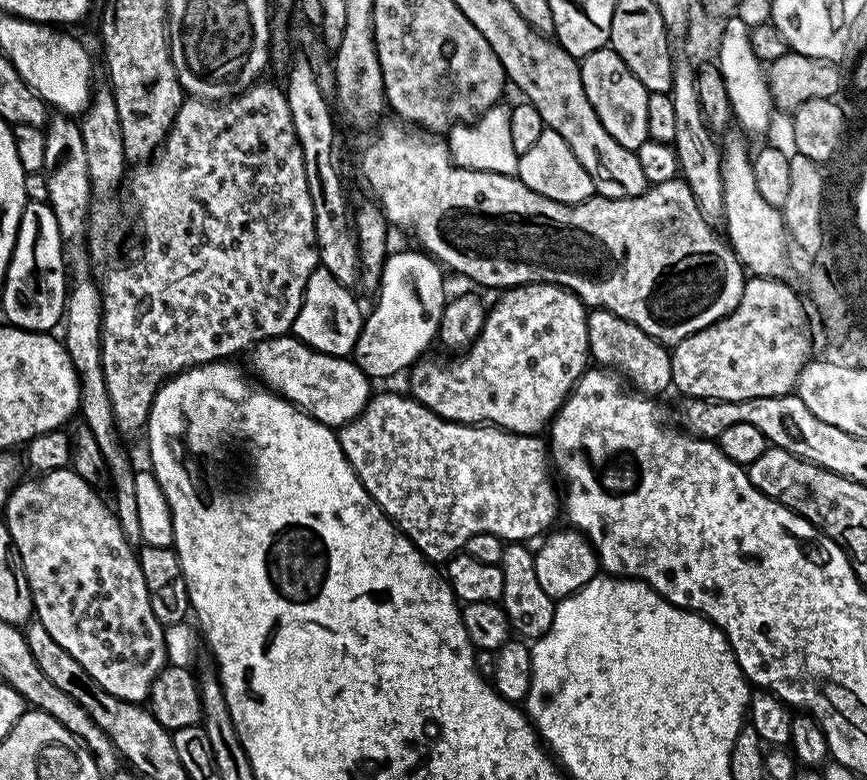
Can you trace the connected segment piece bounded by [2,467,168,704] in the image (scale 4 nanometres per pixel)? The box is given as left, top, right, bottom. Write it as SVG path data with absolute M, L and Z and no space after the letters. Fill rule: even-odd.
M71 467L59 468L53 472L46 472L37 475L36 480L28 480L17 483L8 496L6 506L2 510L2 522L10 530L10 538L14 538L14 546L18 546L18 558L22 558L22 570L26 570L26 582L30 582L30 594L32 595L32 611L35 619L42 626L46 626L46 631L53 636L54 642L102 686L114 698L122 698L131 704L144 704L148 699L152 683L161 670L166 667L168 655L166 654L166 642L164 641L165 625L154 618L154 610L150 606L150 594L146 590L146 578L142 578L142 566L137 549L130 542L126 542L126 534L122 534L122 526L116 519L115 511L111 507L104 505L103 500L96 494L95 487L91 483L83 480Z

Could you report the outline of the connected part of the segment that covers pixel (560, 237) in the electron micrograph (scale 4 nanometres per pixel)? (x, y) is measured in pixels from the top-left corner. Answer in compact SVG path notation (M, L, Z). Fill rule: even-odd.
M400 122L395 123L381 123L379 125L379 128L381 127L380 133L365 146L364 153L360 156L360 172L364 175L369 190L372 191L373 197L371 196L371 199L384 213L384 218L389 225L393 229L409 228L410 231L416 232L416 240L420 243L417 245L427 252L433 260L443 265L445 269L453 268L458 275L465 276L466 279L473 280L474 283L481 284L484 288L496 288L495 290L517 288L520 284L557 284L559 288L573 292L582 301L585 308L610 311L618 318L638 326L650 338L656 339L657 342L665 346L674 346L678 342L682 342L682 338L718 322L723 316L729 316L734 310L734 306L738 306L744 289L746 269L726 243L725 237L721 233L719 236L712 229L715 227L703 216L694 194L691 193L690 186L683 178L653 184L645 188L642 194L627 196L621 200L597 194L581 204L563 204L562 202L554 202L550 198L542 198L542 194L534 194L534 190L530 190L530 186L526 186L515 175L507 176L506 174L454 166L448 145L443 139L437 138L427 131L417 130L415 127L405 126Z

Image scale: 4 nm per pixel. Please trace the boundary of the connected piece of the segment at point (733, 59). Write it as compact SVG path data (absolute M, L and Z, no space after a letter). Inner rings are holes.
M733 14L723 21L721 29L716 63L725 82L733 119L748 132L762 132L772 120L774 105L767 77L762 71L761 61L758 60L750 46L751 27Z

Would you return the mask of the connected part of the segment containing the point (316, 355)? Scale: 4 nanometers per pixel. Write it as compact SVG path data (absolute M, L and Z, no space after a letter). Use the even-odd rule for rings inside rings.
M292 334L264 340L251 349L251 356L252 368L260 375L263 387L333 430L358 418L374 395L373 381L356 365L355 359L319 352Z

